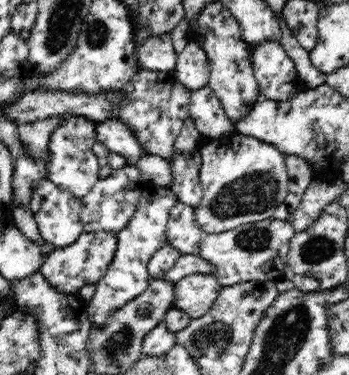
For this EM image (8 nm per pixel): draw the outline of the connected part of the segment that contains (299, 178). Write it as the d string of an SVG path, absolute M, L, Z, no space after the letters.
M285 154L285 165L289 176L289 191L285 201L281 202L281 205L275 209L273 218L289 220L295 209L299 207L303 193L313 180L312 170L307 163L306 159L297 155Z

